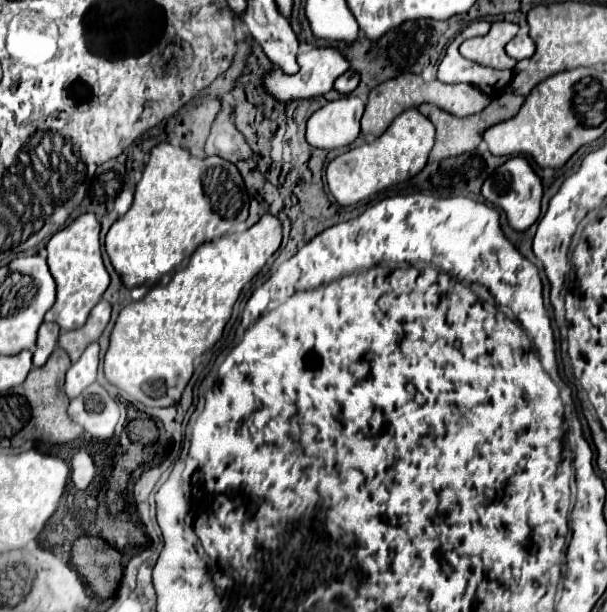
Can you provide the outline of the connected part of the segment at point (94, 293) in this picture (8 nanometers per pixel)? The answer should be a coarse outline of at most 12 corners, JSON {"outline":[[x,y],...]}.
{"outline":[[83,213],[47,243],[57,301],[45,321],[81,327],[111,283],[101,225]]}

